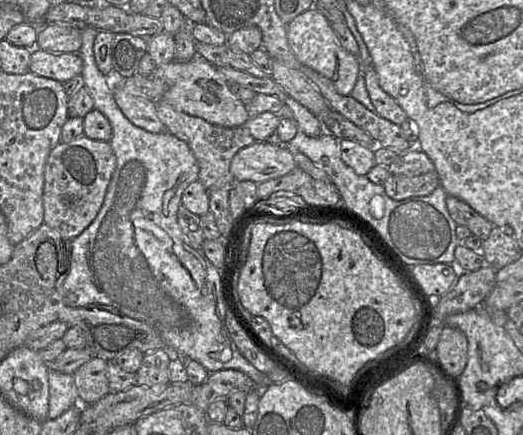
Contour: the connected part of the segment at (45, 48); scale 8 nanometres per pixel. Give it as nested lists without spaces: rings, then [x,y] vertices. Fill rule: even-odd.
[[[46,26],[38,34],[39,50],[54,56],[79,54],[81,46],[81,30],[72,26]]]

